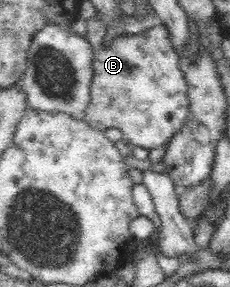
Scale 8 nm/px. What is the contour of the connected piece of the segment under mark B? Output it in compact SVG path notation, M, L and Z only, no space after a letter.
M101 16L87 18L85 40L93 52L89 102L83 118L101 130L118 128L125 140L135 146L155 150L173 136L187 116L187 85L177 65L177 48L166 24L155 25L138 34L119 34L109 38L109 25Z

